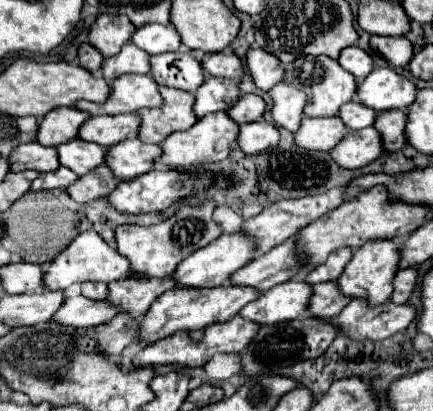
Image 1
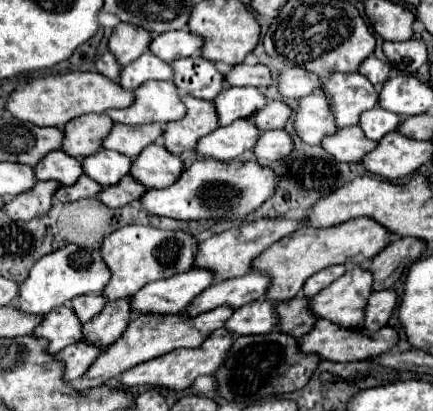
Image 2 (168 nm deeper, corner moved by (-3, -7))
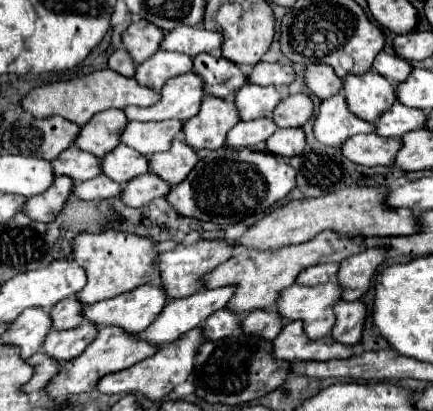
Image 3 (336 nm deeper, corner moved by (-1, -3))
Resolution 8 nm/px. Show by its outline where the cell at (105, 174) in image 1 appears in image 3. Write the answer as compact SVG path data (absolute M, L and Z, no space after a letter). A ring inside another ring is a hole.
M155 173L139 175L139 179L129 181L121 193L121 201L129 207L143 207L149 205L157 197L165 197L171 191L171 183L163 181Z

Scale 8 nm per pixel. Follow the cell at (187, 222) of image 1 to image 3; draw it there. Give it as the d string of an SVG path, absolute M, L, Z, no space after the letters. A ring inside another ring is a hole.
M103 231L103 233L81 233L71 243L71 259L81 265L87 273L87 285L77 293L83 305L93 305L103 299L117 297L139 285L159 285L159 273L151 267L157 259L155 243L147 237L123 233L123 231Z

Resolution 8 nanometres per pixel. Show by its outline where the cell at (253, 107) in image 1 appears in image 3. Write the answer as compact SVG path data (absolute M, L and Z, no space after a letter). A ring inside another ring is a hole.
M307 93L289 95L273 111L273 121L277 127L303 127L313 117L313 109L313 101Z

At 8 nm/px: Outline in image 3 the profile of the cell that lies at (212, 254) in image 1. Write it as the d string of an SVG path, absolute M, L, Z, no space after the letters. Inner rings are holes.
M141 285L129 293L123 293L101 303L83 307L81 317L97 327L115 325L135 335L147 329L165 305L165 293L157 285Z

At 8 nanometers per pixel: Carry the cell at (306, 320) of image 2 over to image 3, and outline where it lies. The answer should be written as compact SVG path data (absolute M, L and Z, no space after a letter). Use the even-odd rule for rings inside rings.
M251 311L241 319L241 331L245 335L257 335L261 339L275 339L281 331L281 317L277 311Z

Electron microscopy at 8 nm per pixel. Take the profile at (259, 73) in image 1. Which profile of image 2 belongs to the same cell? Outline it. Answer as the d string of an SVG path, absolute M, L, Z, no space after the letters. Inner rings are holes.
M301 67L283 69L277 77L277 89L285 99L299 99L321 87L321 79Z

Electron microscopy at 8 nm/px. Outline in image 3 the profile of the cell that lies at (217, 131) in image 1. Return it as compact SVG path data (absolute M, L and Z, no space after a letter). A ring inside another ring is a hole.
M271 117L239 121L237 127L233 127L227 135L227 147L233 147L233 149L255 147L259 143L265 143L275 131L277 131L277 125L273 123Z

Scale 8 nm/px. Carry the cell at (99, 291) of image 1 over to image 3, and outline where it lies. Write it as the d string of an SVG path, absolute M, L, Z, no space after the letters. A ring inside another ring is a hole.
M69 297L69 299L63 299L61 303L57 303L49 311L49 317L53 319L53 329L65 331L65 329L79 327L83 323L81 321L81 309L83 309L83 305L77 303L75 297Z

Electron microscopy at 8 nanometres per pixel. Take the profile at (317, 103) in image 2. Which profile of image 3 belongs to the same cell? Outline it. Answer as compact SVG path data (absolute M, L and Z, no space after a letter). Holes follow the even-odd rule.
M337 93L325 99L315 115L315 137L331 147L341 147L349 137L357 133L373 133L375 123L365 123L357 119L345 103L345 95Z

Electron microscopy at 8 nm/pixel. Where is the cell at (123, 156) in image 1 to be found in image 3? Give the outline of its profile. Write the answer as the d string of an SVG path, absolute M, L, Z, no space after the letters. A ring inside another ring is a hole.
M177 137L169 151L151 155L149 165L151 171L157 173L161 179L167 179L171 185L177 185L187 177L187 173L195 167L197 161L199 157L195 149L191 149L181 137Z

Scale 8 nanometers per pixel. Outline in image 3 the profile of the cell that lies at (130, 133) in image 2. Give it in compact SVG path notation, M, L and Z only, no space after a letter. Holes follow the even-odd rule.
M177 119L169 121L131 121L121 135L121 143L133 147L141 155L153 155L159 151L167 151L171 141L181 133L183 123Z

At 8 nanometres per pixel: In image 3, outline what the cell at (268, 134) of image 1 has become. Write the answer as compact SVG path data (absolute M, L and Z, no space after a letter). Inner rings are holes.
M277 129L267 139L267 151L281 155L281 157L293 157L299 155L305 149L305 133L303 129Z

